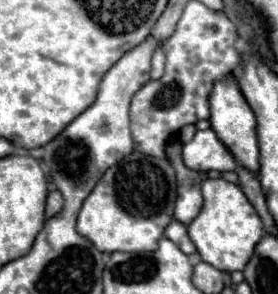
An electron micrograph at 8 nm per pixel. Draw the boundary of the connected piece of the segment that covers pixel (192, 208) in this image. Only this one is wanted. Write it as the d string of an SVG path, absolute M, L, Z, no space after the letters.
M172 140L166 148L166 154L170 158L170 164L176 170L176 180L178 180L178 198L176 198L176 208L174 208L174 218L182 224L190 224L194 216L202 210L202 178L198 172L186 168L182 160L178 158L178 150L182 148L180 140Z

